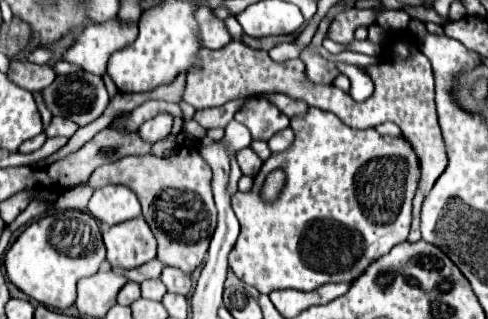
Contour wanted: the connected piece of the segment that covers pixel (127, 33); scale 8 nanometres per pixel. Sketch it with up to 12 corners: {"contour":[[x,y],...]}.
{"contour":[[86,24],[62,60],[104,74],[112,52],[132,44],[136,24]]}

